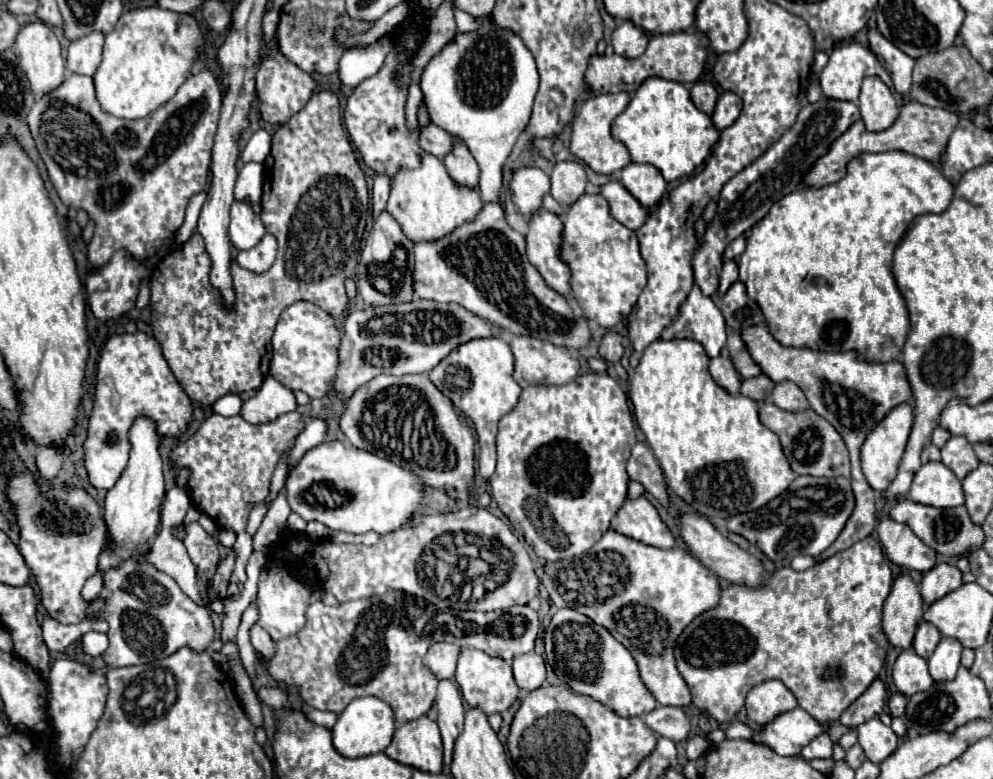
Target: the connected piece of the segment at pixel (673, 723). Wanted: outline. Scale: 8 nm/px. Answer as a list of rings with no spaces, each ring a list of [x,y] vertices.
[[[658,706],[644,716],[644,722],[660,736],[670,738],[672,742],[686,740],[690,736],[690,720],[682,708]]]

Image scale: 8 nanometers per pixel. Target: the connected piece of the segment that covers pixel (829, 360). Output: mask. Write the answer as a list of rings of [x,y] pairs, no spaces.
[[[766,324],[742,326],[736,328],[754,362],[768,374],[774,382],[794,382],[806,394],[812,410],[816,410],[822,418],[826,418],[844,438],[850,460],[852,460],[852,490],[856,496],[856,506],[852,516],[848,518],[844,530],[836,538],[836,542],[818,554],[816,560],[826,560],[840,550],[850,548],[854,542],[870,536],[876,526],[876,492],[868,486],[862,470],[860,470],[860,446],[864,444],[868,432],[898,404],[910,398],[910,384],[906,382],[904,366],[896,362],[888,364],[866,364],[858,360],[854,352],[814,352],[808,348],[788,348],[782,346],[776,338],[772,338]]]

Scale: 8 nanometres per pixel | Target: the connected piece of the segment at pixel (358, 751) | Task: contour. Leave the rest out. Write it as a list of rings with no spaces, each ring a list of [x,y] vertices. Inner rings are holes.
[[[372,696],[356,698],[338,716],[336,726],[332,728],[334,748],[346,758],[360,758],[360,756],[378,754],[378,752],[384,752],[390,746],[394,730],[396,730],[394,714],[392,714],[392,708],[386,702],[380,702],[380,698],[372,698]]]

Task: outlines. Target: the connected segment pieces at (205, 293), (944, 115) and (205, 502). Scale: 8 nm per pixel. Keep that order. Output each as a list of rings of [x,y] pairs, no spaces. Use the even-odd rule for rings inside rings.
[[[322,90],[322,92],[316,92],[310,102],[298,112],[294,114],[288,124],[280,126],[276,130],[276,134],[272,136],[272,152],[270,156],[264,160],[264,170],[266,170],[266,178],[264,178],[264,194],[262,194],[262,222],[266,226],[266,230],[270,234],[276,236],[278,240],[278,254],[276,254],[276,262],[270,266],[270,270],[266,270],[264,274],[252,274],[250,270],[244,270],[234,258],[232,258],[232,290],[236,294],[236,302],[234,302],[234,308],[228,310],[224,306],[224,302],[220,302],[220,294],[216,294],[216,288],[208,282],[208,274],[212,270],[212,260],[208,258],[208,252],[204,250],[204,242],[200,242],[200,234],[194,234],[188,242],[180,244],[178,248],[174,248],[168,256],[164,256],[158,266],[154,268],[154,274],[152,274],[152,280],[150,280],[150,308],[152,308],[152,318],[150,318],[150,328],[154,332],[154,338],[162,344],[162,350],[164,350],[164,358],[168,360],[168,366],[170,370],[174,372],[176,380],[180,382],[180,386],[184,388],[184,392],[188,394],[188,398],[200,406],[212,406],[218,398],[222,398],[224,394],[228,392],[248,392],[248,390],[256,390],[262,386],[264,382],[264,376],[268,374],[268,370],[262,370],[262,364],[266,360],[266,368],[268,368],[268,360],[272,358],[272,350],[270,350],[270,340],[272,340],[272,334],[274,334],[274,328],[276,328],[276,322],[278,322],[278,316],[280,312],[298,302],[298,300],[308,300],[316,306],[320,306],[324,312],[328,312],[332,318],[338,318],[344,314],[346,306],[348,306],[348,296],[346,296],[346,290],[344,290],[344,280],[348,276],[354,274],[354,268],[356,268],[356,262],[360,260],[360,238],[362,238],[362,232],[364,232],[364,222],[366,222],[366,212],[368,212],[368,186],[366,186],[366,176],[364,176],[364,170],[360,168],[360,162],[356,160],[354,156],[354,150],[352,150],[352,144],[348,140],[348,134],[342,126],[342,116],[340,116],[340,104],[338,104],[338,96],[330,90]]]
[[[910,102],[910,104],[902,106],[898,120],[888,130],[882,130],[882,132],[868,132],[864,128],[864,122],[858,120],[840,138],[836,138],[836,142],[830,146],[830,150],[824,156],[820,156],[812,164],[812,168],[804,174],[800,186],[804,186],[804,188],[822,188],[826,184],[838,182],[846,174],[846,164],[852,158],[860,156],[862,152],[902,150],[902,152],[908,152],[908,154],[914,154],[914,156],[920,156],[924,160],[934,162],[944,152],[948,136],[952,134],[952,130],[956,128],[956,124],[958,124],[958,116],[956,114],[952,114],[952,112],[944,110],[944,108],[924,106],[920,102]]]
[[[298,412],[282,414],[282,418],[276,418],[276,422],[258,424],[258,426],[246,422],[240,414],[232,416],[232,418],[226,418],[226,416],[220,416],[220,414],[210,414],[202,422],[202,426],[198,428],[198,432],[194,436],[190,436],[188,440],[180,442],[172,450],[172,454],[170,454],[176,468],[188,466],[192,470],[188,486],[192,488],[192,498],[194,498],[194,502],[198,502],[198,508],[204,514],[208,514],[210,518],[218,520],[224,528],[232,528],[238,534],[236,544],[234,544],[234,548],[238,552],[238,558],[236,558],[236,568],[234,568],[234,574],[232,574],[232,582],[236,582],[238,586],[242,586],[246,582],[246,562],[248,562],[248,556],[252,554],[252,538],[246,534],[248,514],[250,514],[250,510],[252,510],[254,504],[262,502],[268,496],[270,478],[272,478],[272,472],[276,468],[276,462],[278,462],[280,454],[288,446],[292,446],[294,438],[302,430],[304,430],[304,418]]]

